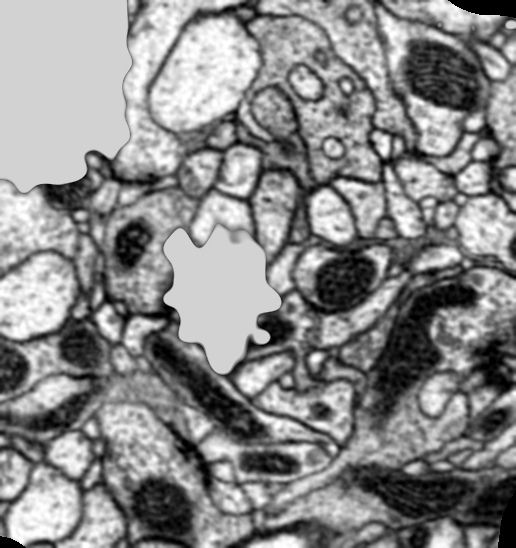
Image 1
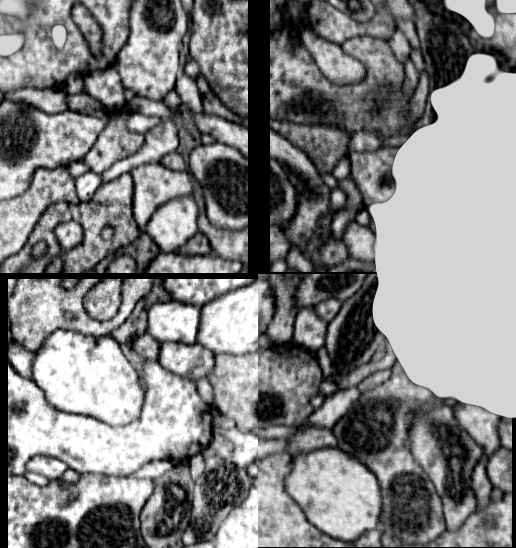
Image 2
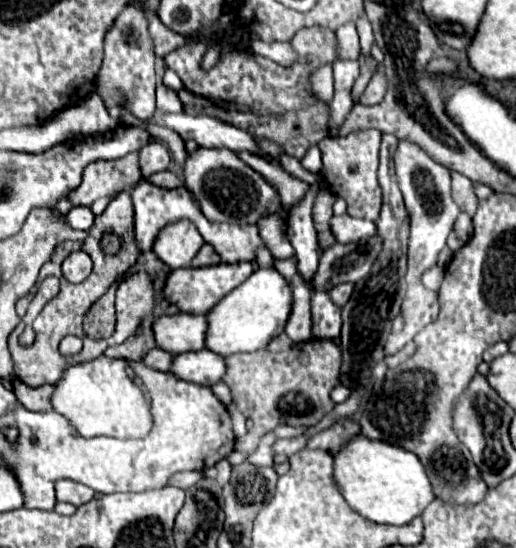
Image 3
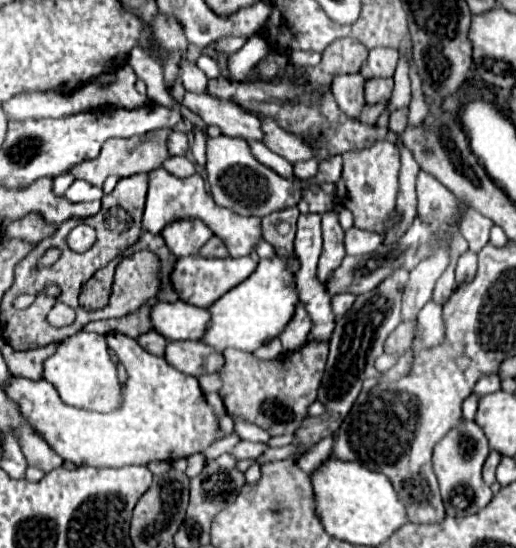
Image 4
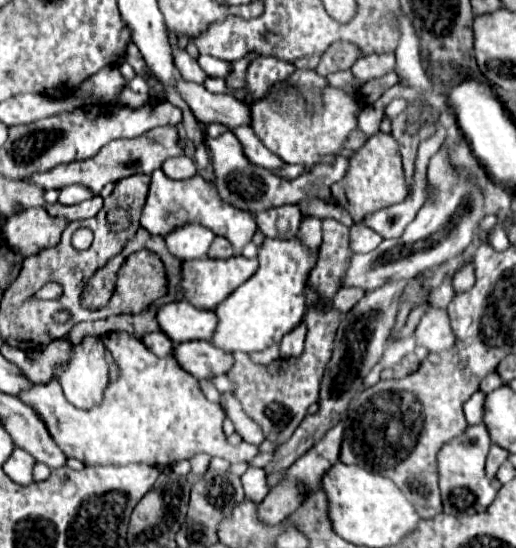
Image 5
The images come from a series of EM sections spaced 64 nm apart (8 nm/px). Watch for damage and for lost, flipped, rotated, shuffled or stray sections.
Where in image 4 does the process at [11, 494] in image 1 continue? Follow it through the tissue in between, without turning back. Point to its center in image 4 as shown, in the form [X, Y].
[508, 472]

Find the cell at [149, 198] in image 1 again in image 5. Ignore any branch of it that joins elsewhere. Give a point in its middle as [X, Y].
[277, 396]

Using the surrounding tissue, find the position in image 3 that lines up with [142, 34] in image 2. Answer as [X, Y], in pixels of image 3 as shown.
[115, 56]

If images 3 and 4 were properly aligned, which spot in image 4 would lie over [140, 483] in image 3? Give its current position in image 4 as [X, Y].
[107, 461]

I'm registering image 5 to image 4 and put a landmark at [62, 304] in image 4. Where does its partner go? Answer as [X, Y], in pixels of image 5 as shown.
[62, 304]

